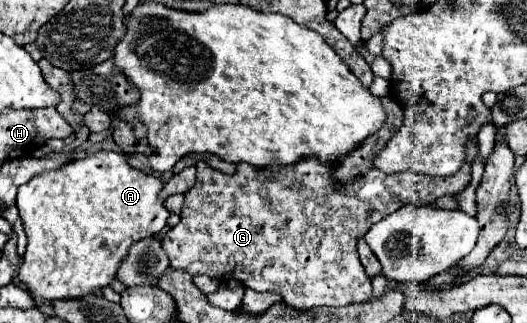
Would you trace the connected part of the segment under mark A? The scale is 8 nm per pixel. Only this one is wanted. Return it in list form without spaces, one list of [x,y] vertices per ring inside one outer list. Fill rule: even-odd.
[[[96,151],[84,159],[70,161],[56,171],[36,175],[30,179],[30,183],[18,187],[16,207],[28,235],[28,247],[18,271],[18,279],[28,285],[34,301],[82,297],[110,285],[120,261],[128,253],[128,247],[142,237],[158,235],[166,227],[170,211],[166,211],[164,199],[158,195],[164,185],[166,181],[162,177],[128,165],[124,153]]]

